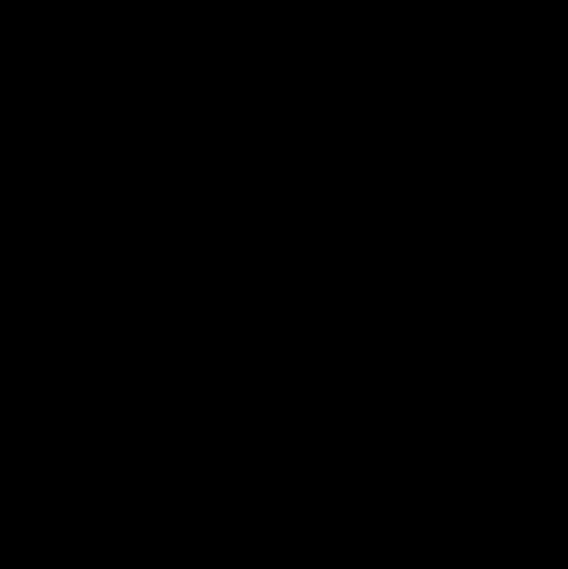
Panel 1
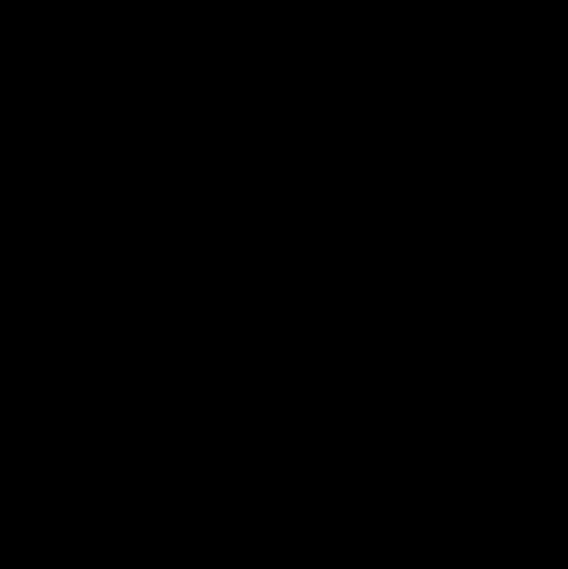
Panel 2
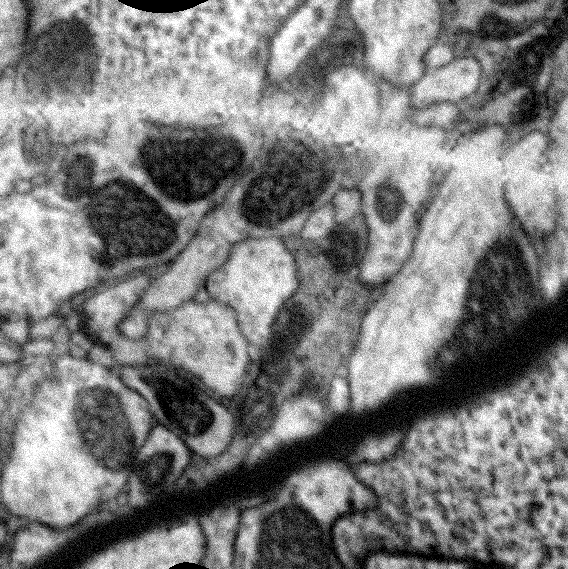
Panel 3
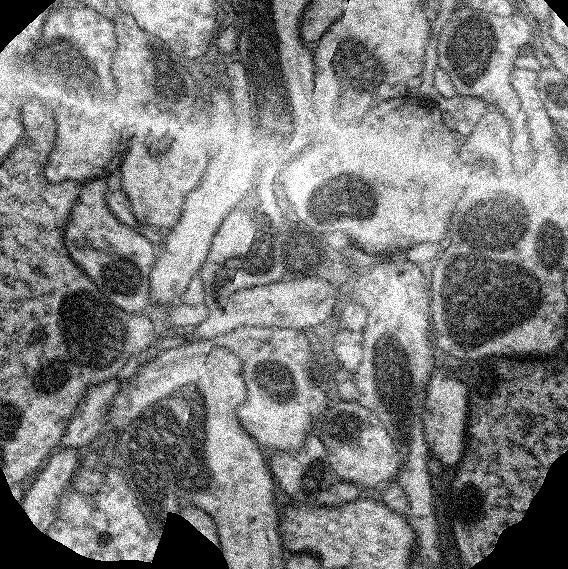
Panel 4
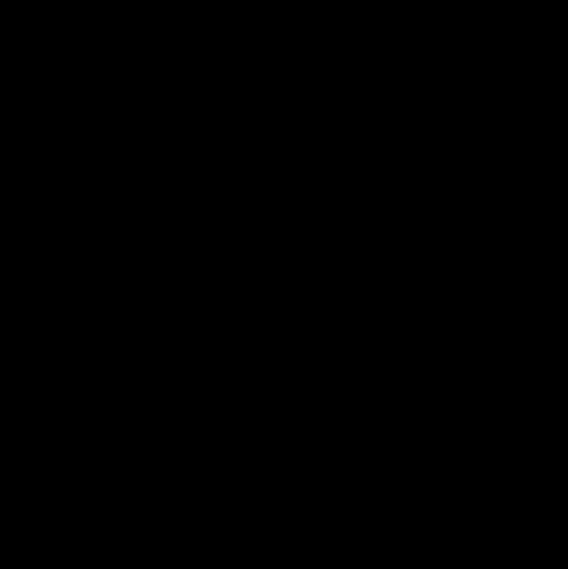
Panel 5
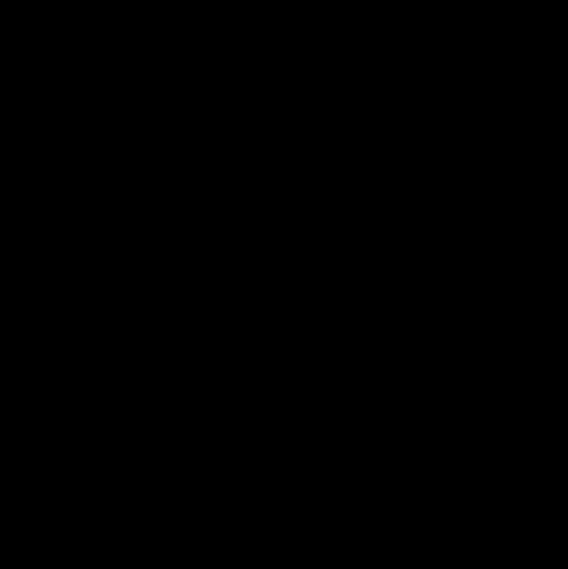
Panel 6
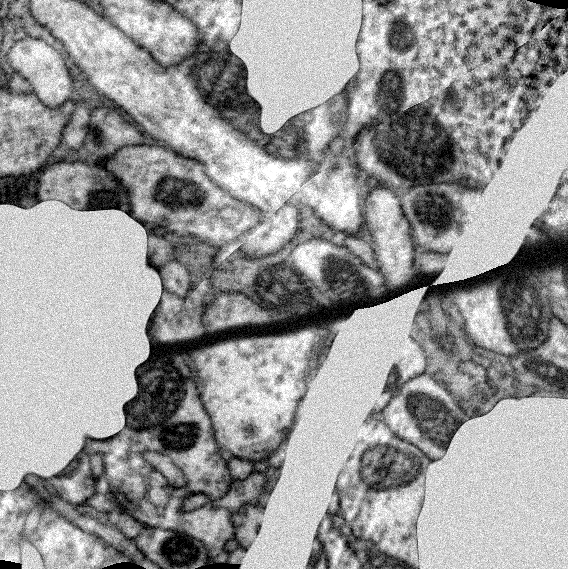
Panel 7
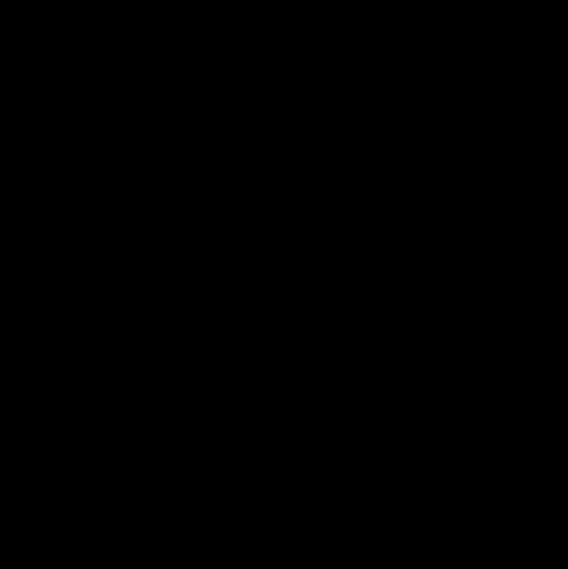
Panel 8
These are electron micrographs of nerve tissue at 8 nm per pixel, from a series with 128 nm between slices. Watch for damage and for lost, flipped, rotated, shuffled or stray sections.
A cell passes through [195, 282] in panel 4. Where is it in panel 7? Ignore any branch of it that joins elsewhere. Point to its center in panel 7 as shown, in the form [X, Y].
[361, 248]

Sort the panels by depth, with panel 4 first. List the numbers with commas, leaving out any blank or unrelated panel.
4, 7, 3

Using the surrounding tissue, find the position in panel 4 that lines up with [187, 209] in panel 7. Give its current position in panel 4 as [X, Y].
[291, 376]

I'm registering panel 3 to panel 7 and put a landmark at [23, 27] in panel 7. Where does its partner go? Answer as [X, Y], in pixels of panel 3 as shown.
[503, 52]

